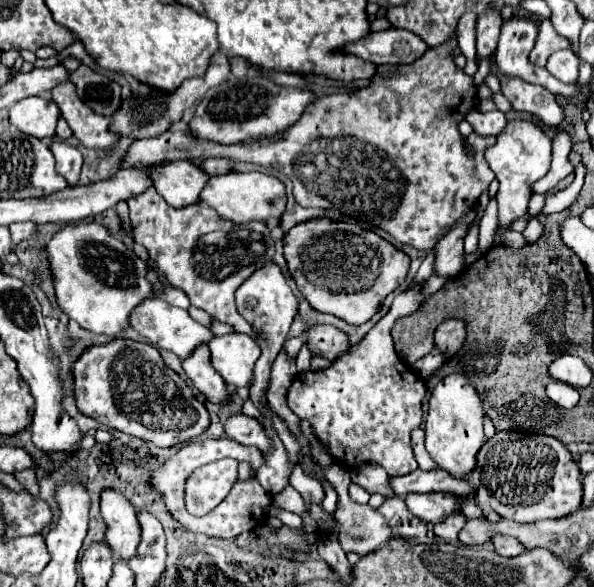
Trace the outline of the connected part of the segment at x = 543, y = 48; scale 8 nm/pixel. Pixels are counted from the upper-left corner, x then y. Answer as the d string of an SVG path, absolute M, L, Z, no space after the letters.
M542 20L540 32L536 38L536 46L530 52L530 60L538 66L544 66L546 60L550 58L550 54L556 50L562 50L562 48L572 48L572 46L568 46L568 38L560 38L560 34L556 34L550 20Z

